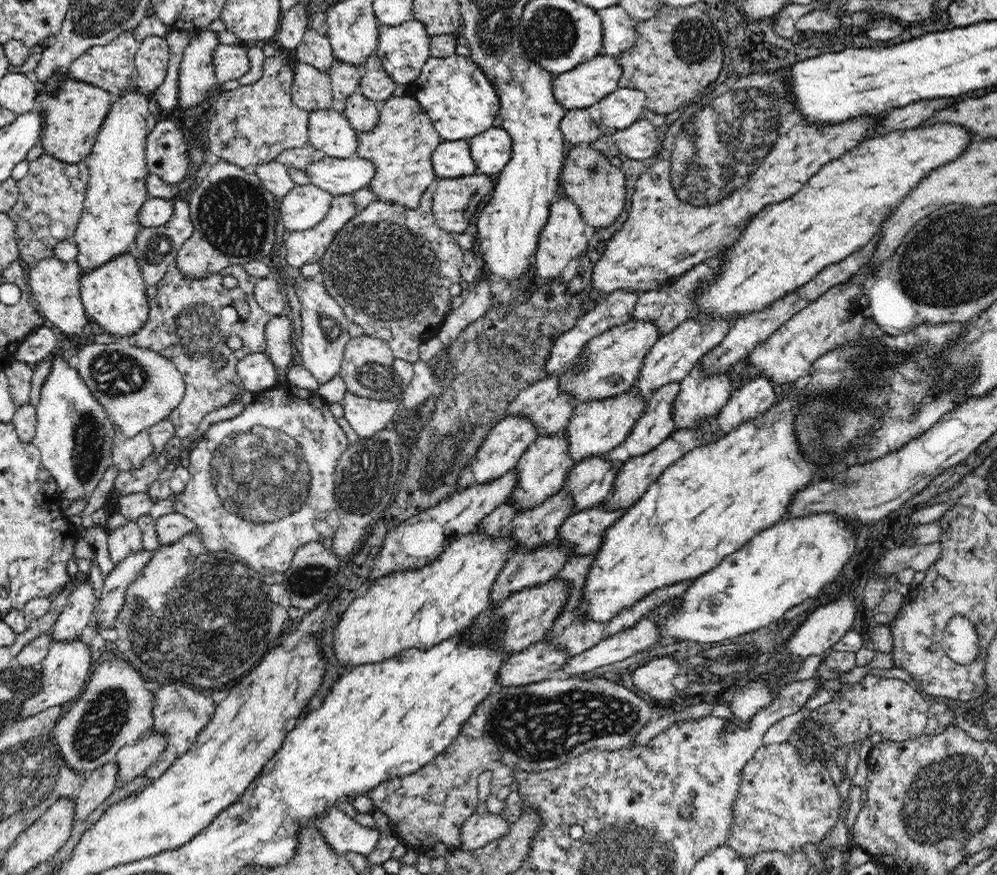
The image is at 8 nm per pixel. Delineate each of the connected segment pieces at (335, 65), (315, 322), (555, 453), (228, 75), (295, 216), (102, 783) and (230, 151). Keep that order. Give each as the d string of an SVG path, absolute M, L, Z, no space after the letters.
M336 60L332 63L329 76L333 91L333 106L331 109L345 115L348 98L359 91L362 78L361 69Z
M299 274L295 278L294 291L300 301L302 338L297 348L295 363L307 368L320 384L328 382L341 369L344 352L352 338L348 333L351 320L344 314L342 307L328 294L321 278L306 278Z
M564 431L547 437L538 437L526 449L514 468L516 486L512 488L512 494L508 496L506 503L512 505L514 511L518 509L520 513L539 507L548 497L555 495L562 488L568 470L574 465L574 461L568 457L568 439Z
M220 43L213 52L213 63L216 67L218 84L230 80L240 81L251 70L250 59L245 47Z
M314 183L296 185L280 199L279 217L288 230L300 232L322 222L327 216L334 195Z
M115 761L103 764L92 771L86 784L81 786L75 800L75 820L84 820L91 812L94 812L109 794L114 792L118 780L119 766Z
M276 46L275 56L264 60L264 76L256 83L241 85L237 90L222 90L214 97L213 115L209 115L206 136L210 154L242 168L276 160L284 151L309 144L310 114L292 101L294 72L291 55Z

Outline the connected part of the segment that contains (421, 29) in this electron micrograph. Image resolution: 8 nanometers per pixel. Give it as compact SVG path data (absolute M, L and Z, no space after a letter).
M408 20L396 26L382 24L379 25L379 47L376 55L394 82L409 86L420 77L424 64L431 57L430 43L431 35L427 33L426 25L419 20Z

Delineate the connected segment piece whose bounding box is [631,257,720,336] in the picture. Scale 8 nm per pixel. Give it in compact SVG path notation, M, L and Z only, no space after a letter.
M712 257L706 259L702 264L692 267L682 276L667 281L656 290L638 293L636 304L634 304L632 310L631 320L650 320L656 325L658 335L664 336L665 334L670 334L672 330L682 324L682 321L685 321L690 316L694 317L694 307L692 307L690 292L696 288L696 284L700 280L712 280L714 272L718 272L718 270L720 270L720 257Z

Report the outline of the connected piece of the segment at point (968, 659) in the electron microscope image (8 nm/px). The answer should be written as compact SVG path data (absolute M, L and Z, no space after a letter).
M955 615L941 640L943 651L959 665L969 665L981 654L978 627L964 615Z

